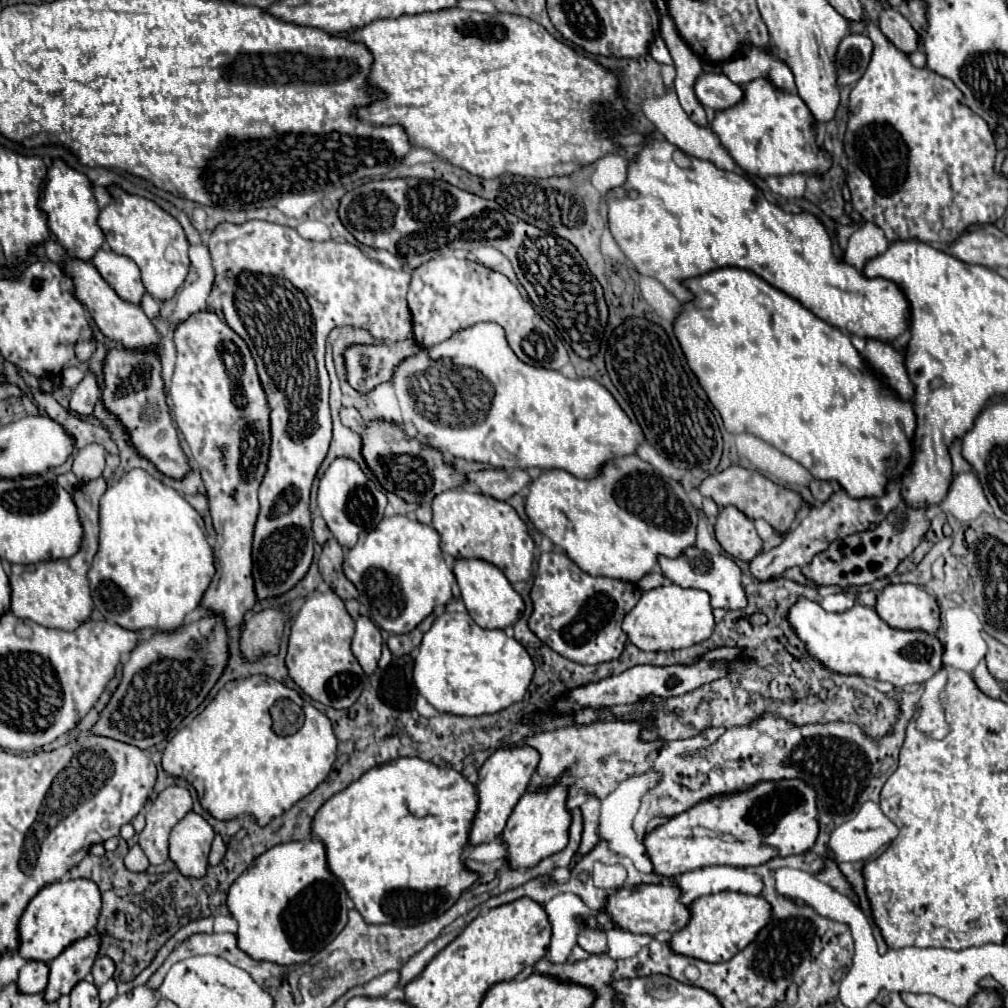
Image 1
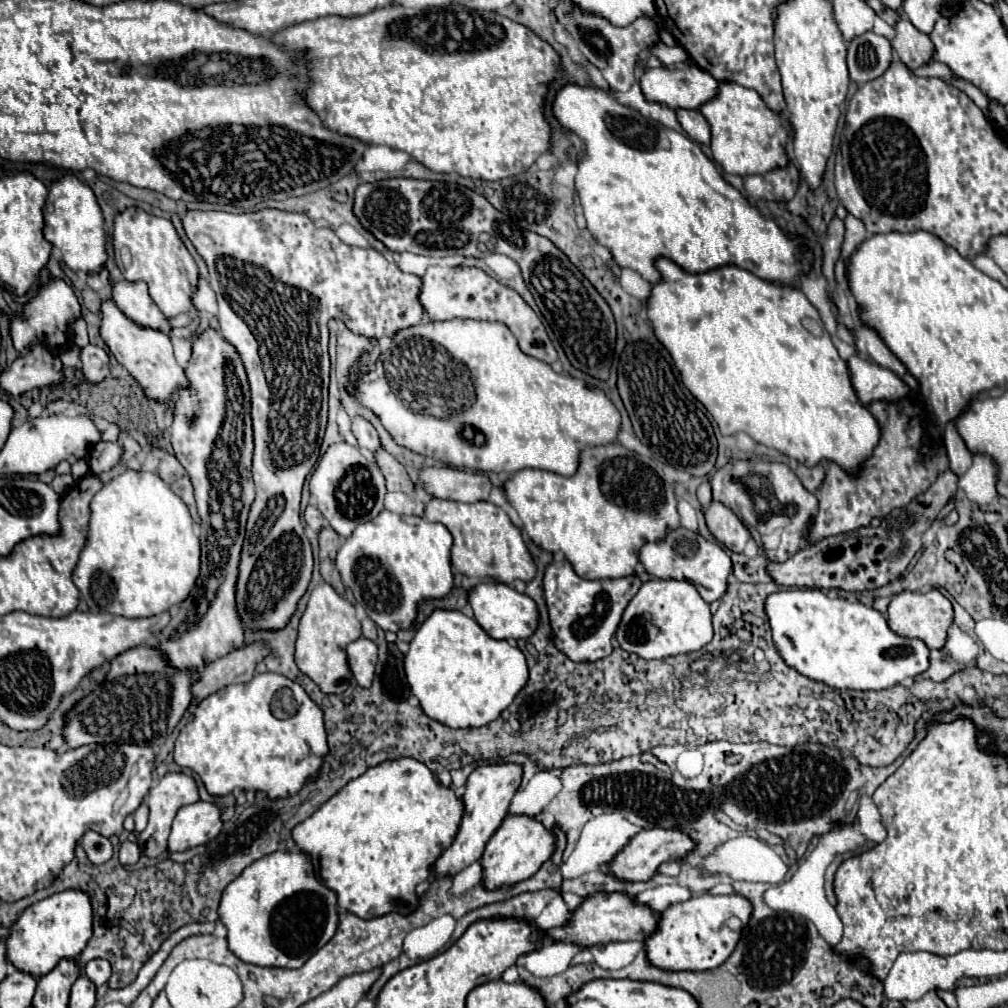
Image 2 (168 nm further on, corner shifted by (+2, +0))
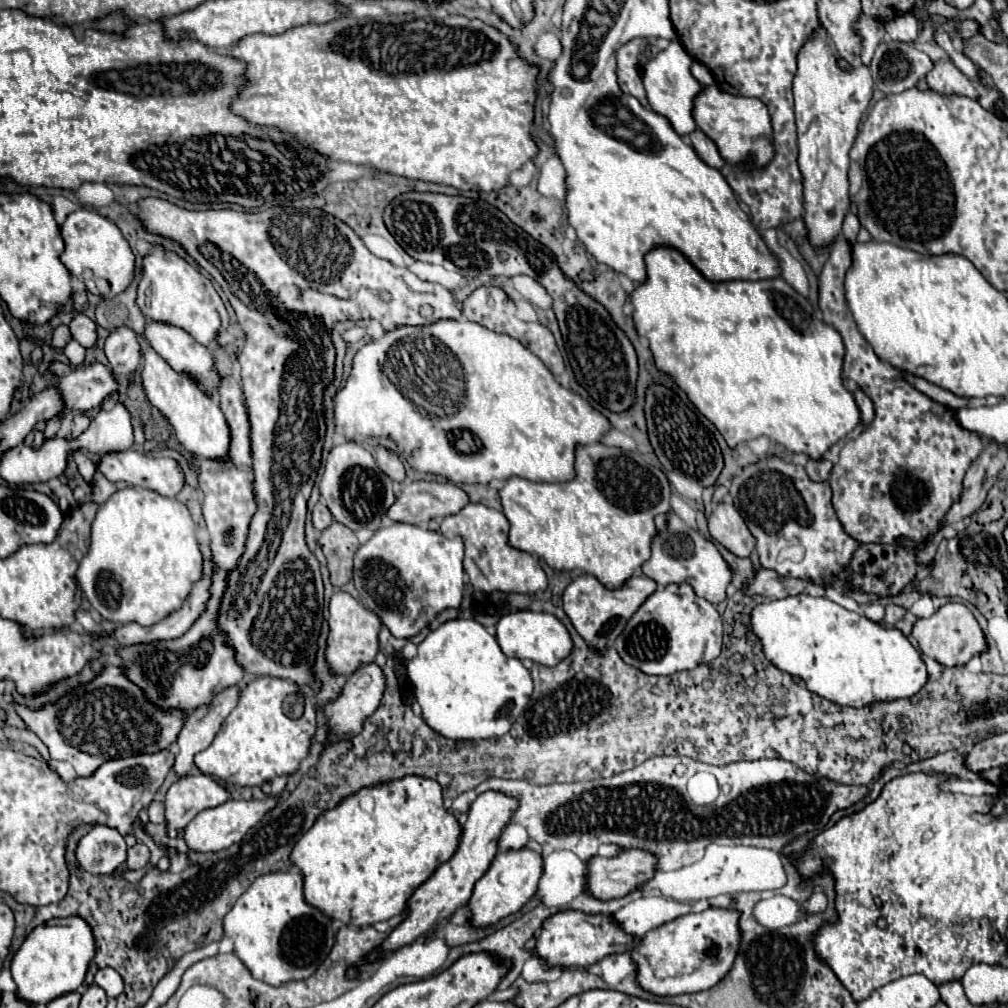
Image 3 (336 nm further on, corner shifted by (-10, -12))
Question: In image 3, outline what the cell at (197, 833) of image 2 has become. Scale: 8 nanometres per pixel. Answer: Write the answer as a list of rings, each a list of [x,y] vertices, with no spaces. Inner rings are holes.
[[[265,797],[263,801],[227,801],[219,807],[213,807],[213,809],[205,809],[201,811],[199,815],[195,815],[191,819],[191,823],[185,827],[185,841],[189,845],[189,849],[193,851],[203,851],[203,853],[213,853],[213,851],[221,851],[221,849],[227,849],[231,847],[233,843],[241,841],[245,837],[245,833],[257,825],[269,811],[273,811],[279,803],[279,797]]]

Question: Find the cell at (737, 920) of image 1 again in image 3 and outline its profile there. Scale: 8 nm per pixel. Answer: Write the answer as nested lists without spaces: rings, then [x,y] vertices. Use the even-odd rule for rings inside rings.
[[[709,907],[701,913],[689,913],[681,915],[651,933],[647,933],[637,945],[631,949],[631,959],[637,967],[637,983],[659,997],[669,997],[669,995],[683,995],[683,993],[699,993],[705,991],[713,985],[717,985],[731,969],[735,961],[735,953],[739,947],[739,913],[731,909],[715,909]]]

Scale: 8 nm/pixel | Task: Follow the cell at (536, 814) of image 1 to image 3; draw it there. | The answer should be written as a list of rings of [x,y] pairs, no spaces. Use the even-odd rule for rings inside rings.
[[[517,849],[495,855],[487,873],[475,883],[473,895],[467,903],[469,921],[475,927],[489,927],[501,921],[503,917],[517,913],[537,891],[537,883],[543,873],[543,859],[531,849]]]

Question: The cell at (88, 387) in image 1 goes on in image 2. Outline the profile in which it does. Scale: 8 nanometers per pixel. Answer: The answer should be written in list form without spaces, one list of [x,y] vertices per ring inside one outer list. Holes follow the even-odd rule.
[[[87,345],[81,347],[81,371],[87,383],[101,383],[105,377],[109,377],[111,371],[111,363],[109,363],[109,355],[105,353],[105,349],[97,347],[97,345]]]

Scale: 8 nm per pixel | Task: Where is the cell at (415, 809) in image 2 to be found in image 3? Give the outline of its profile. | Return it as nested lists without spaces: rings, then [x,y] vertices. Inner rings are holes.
[[[403,777],[383,785],[363,787],[333,809],[323,811],[315,825],[293,845],[289,859],[303,873],[303,895],[309,905],[341,923],[373,925],[403,913],[411,893],[427,881],[441,863],[453,857],[459,837],[461,825],[443,807],[441,785],[427,777]],[[365,799],[369,807],[361,805]]]

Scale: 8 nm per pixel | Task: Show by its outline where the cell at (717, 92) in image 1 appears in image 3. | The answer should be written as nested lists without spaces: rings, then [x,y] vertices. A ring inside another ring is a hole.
[[[673,39],[667,49],[659,51],[643,65],[643,73],[641,73],[651,109],[667,117],[673,129],[681,137],[695,131],[695,121],[691,121],[691,97],[695,97],[695,89],[701,89],[697,79],[691,75],[691,63],[693,63],[693,57],[683,49],[679,39]]]

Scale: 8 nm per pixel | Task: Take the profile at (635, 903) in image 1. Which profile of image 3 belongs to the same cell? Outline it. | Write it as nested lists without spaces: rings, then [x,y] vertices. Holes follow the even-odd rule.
[[[557,911],[547,921],[543,921],[541,929],[535,933],[535,953],[549,965],[549,967],[563,967],[563,969],[577,969],[577,967],[591,967],[593,963],[601,961],[607,955],[623,953],[633,949],[633,937],[627,937],[617,925],[611,925],[609,915],[587,915],[581,911]]]

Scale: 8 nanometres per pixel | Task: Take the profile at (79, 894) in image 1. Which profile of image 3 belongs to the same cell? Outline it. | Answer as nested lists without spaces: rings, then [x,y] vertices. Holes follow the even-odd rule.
[[[65,917],[35,927],[11,963],[11,975],[17,985],[17,997],[29,1005],[45,1005],[61,995],[73,993],[81,987],[87,965],[95,955],[95,937],[79,917]]]

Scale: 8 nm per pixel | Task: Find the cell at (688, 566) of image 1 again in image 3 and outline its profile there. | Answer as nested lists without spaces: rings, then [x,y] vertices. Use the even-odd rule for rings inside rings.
[[[673,511],[657,515],[655,523],[657,533],[651,541],[651,557],[641,565],[643,575],[651,577],[659,585],[689,583],[699,597],[705,597],[713,605],[723,601],[725,589],[731,581],[731,573],[727,573],[727,565],[723,565],[723,557],[717,547],[707,541],[699,531],[691,529],[685,521],[681,521]]]

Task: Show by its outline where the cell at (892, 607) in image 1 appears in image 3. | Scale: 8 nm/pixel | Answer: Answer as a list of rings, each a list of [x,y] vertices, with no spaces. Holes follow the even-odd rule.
[[[947,603],[947,605],[939,607],[939,611],[935,615],[931,615],[929,619],[919,619],[913,625],[911,635],[917,639],[917,643],[925,655],[933,657],[935,661],[939,661],[945,667],[965,665],[971,657],[987,651],[987,641],[985,641],[985,635],[981,631],[977,619],[961,603]]]

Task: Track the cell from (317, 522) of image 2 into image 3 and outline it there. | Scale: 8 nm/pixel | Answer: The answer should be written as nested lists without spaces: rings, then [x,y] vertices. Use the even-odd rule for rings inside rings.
[[[319,501],[315,507],[313,507],[313,527],[317,531],[323,531],[327,525],[331,525],[333,517],[331,517],[331,511],[327,509],[327,505],[323,501]]]

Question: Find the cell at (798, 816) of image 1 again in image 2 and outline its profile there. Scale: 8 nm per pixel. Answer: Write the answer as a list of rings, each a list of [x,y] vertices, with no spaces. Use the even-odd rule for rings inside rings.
[[[661,827],[641,829],[629,841],[627,849],[623,849],[623,853],[619,853],[619,857],[615,857],[615,861],[611,861],[611,873],[623,881],[651,881],[663,863],[683,859],[693,849],[695,849],[695,841],[691,839],[689,833],[685,833],[681,829],[661,829]]]

